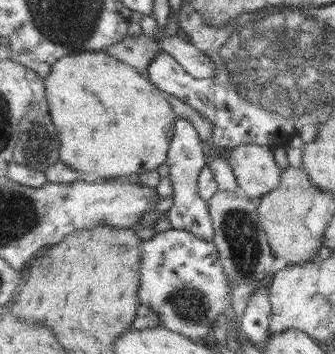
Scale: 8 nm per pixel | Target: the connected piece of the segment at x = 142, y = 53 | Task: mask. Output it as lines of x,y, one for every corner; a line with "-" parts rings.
143,33
136,37
127,35
121,43
104,48
102,51
130,64
144,76
147,75
152,60
157,55
163,54
155,37
148,37

